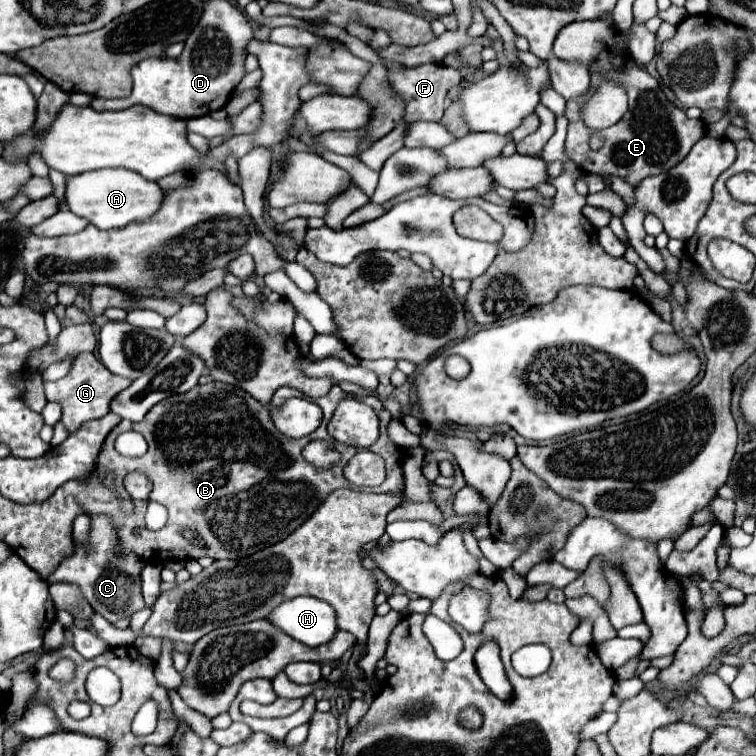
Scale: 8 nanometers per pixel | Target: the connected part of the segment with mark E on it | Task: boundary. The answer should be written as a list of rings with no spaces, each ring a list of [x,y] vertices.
[[[627,67],[625,73],[617,71],[611,75],[615,75],[615,79],[627,91],[631,99],[631,109],[619,123],[607,129],[601,129],[605,137],[605,147],[593,153],[587,145],[589,135],[593,131],[583,123],[579,103],[567,103],[567,109],[571,109],[571,125],[569,125],[565,149],[567,149],[567,155],[579,165],[581,171],[597,173],[597,175],[605,175],[605,171],[609,171],[611,175],[623,177],[631,187],[637,187],[641,179],[659,175],[663,171],[669,171],[677,163],[681,163],[689,155],[691,147],[707,135],[707,129],[701,119],[689,119],[685,111],[677,109],[665,97],[657,79],[651,77],[645,69]]]

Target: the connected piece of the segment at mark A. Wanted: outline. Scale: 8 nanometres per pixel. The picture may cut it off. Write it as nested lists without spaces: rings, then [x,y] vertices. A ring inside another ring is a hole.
[[[101,169],[69,177],[65,203],[75,215],[89,219],[99,229],[123,229],[129,223],[151,219],[159,211],[163,197],[165,191],[161,189],[161,185],[155,181],[147,181],[137,171]]]

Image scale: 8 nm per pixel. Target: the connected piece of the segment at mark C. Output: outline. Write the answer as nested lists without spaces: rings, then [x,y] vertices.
[[[91,515],[91,547],[93,553],[85,551],[79,543],[75,543],[75,553],[69,559],[63,559],[47,581],[79,585],[93,611],[101,613],[109,623],[115,623],[123,617],[131,617],[135,611],[143,609],[145,601],[141,595],[141,569],[145,563],[135,555],[115,553],[113,547],[117,547],[117,535],[105,515]]]

